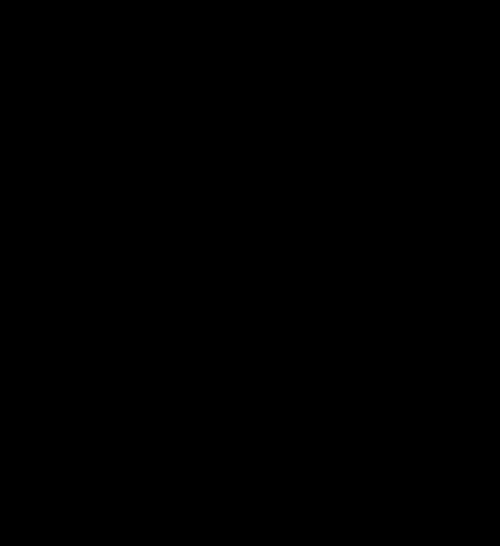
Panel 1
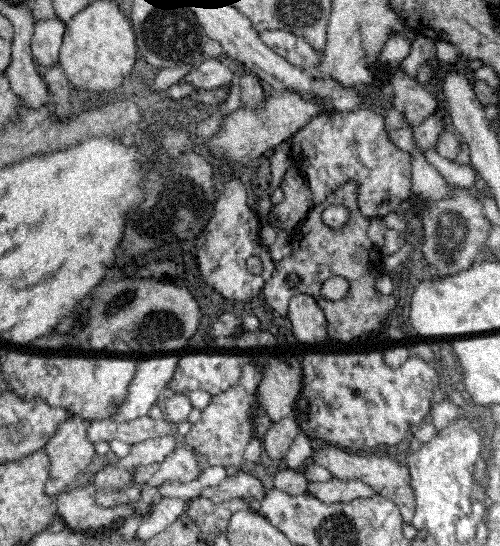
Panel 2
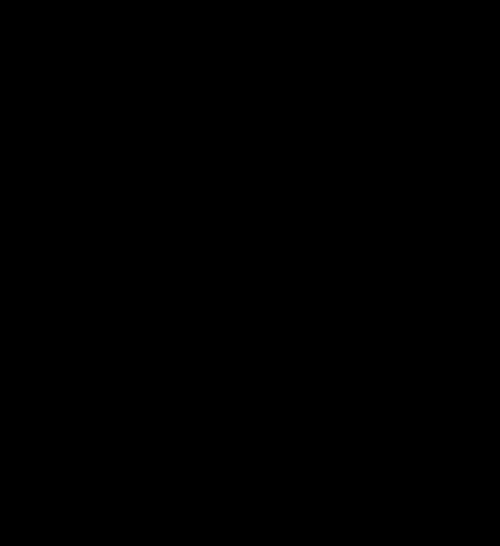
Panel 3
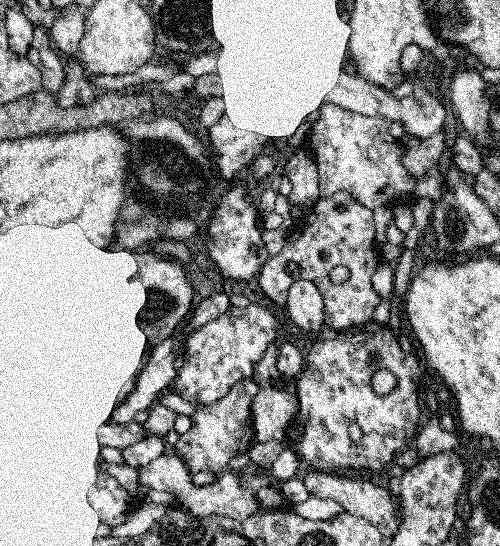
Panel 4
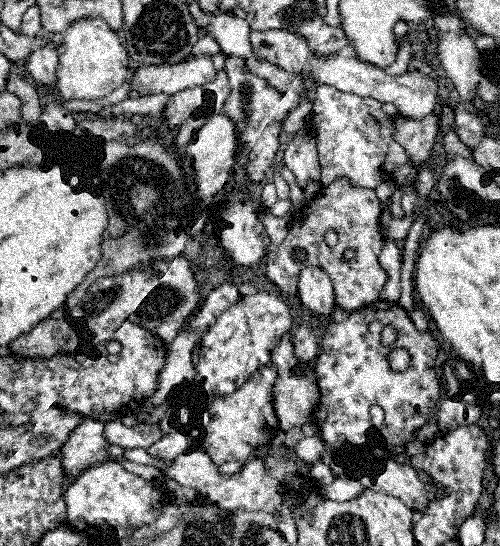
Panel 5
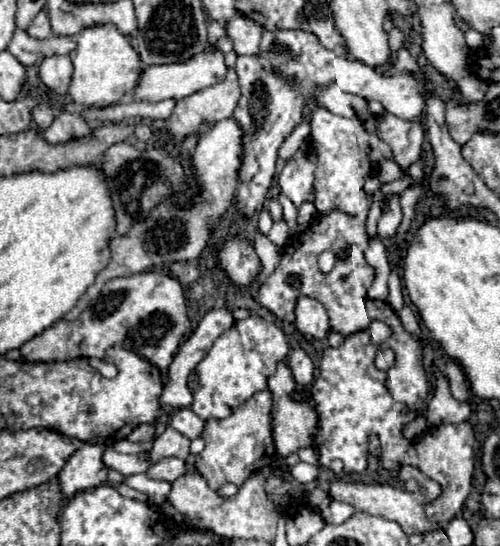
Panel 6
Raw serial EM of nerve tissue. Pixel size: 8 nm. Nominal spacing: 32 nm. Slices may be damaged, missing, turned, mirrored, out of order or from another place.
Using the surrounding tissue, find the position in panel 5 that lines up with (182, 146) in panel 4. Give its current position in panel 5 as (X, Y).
(164, 163)

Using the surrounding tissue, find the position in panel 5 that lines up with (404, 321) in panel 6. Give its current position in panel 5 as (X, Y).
(415, 323)

